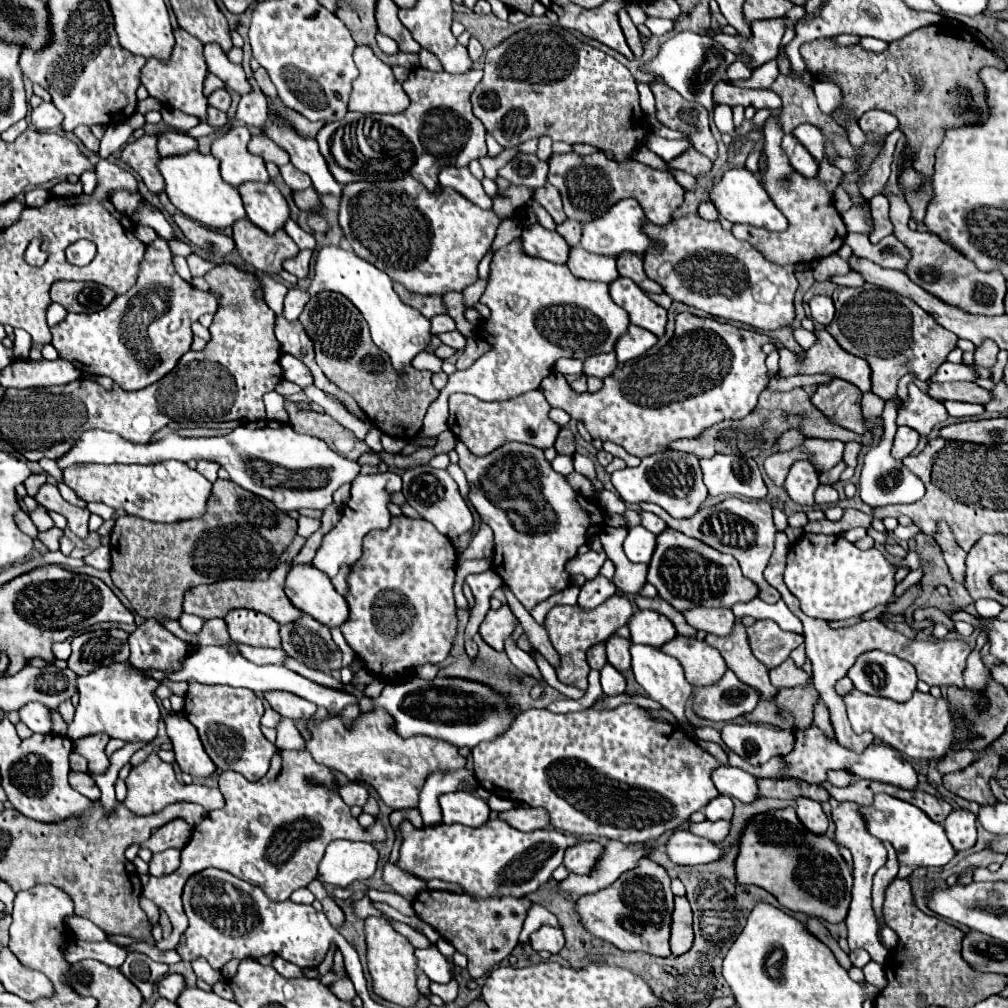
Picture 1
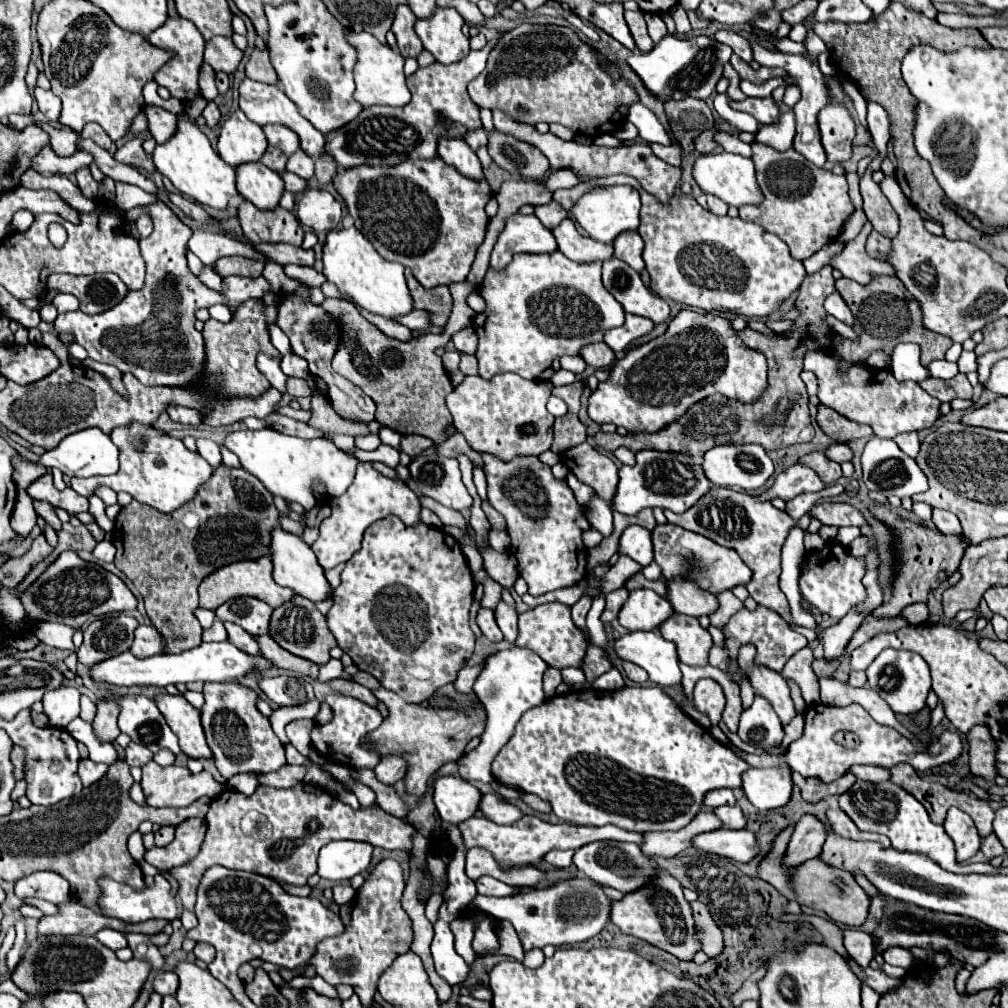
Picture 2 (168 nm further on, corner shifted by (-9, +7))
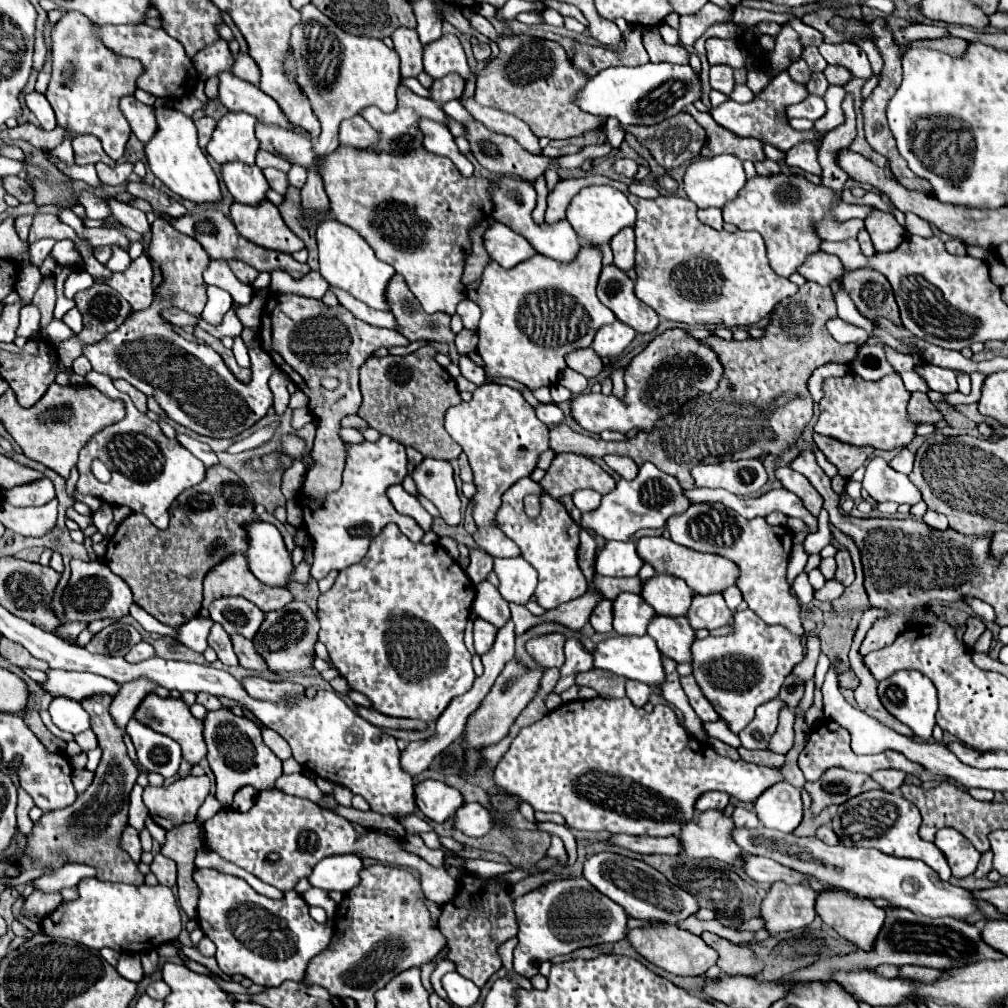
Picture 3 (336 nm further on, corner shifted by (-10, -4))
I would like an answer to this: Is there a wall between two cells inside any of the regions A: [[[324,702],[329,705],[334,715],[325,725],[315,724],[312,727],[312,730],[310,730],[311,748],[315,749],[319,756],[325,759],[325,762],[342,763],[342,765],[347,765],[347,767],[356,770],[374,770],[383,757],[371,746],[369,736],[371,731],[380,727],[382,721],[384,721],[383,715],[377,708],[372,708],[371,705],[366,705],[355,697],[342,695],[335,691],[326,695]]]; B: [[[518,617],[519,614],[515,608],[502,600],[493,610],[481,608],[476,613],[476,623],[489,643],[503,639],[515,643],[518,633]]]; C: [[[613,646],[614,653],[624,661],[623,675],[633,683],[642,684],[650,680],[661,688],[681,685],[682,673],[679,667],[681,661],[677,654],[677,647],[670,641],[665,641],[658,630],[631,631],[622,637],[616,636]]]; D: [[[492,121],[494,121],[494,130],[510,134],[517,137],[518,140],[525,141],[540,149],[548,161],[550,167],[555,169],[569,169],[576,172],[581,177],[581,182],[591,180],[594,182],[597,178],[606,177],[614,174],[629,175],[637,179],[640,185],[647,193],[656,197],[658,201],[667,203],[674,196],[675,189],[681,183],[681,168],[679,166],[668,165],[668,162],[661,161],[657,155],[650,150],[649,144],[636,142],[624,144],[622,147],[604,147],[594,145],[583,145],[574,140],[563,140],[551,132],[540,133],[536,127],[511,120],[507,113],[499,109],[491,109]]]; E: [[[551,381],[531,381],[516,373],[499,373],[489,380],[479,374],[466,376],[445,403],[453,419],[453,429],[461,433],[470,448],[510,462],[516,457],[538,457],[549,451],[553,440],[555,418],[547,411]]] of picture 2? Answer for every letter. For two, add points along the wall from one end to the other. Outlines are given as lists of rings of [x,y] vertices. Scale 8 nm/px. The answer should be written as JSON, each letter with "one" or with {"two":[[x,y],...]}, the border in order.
{"A":"one","B":{"two":[[493,610],[493,617],[503,638]]},"C":{"two":[[624,662],[627,660],[637,664],[647,674],[649,679]]},"D":"one","E":"one"}

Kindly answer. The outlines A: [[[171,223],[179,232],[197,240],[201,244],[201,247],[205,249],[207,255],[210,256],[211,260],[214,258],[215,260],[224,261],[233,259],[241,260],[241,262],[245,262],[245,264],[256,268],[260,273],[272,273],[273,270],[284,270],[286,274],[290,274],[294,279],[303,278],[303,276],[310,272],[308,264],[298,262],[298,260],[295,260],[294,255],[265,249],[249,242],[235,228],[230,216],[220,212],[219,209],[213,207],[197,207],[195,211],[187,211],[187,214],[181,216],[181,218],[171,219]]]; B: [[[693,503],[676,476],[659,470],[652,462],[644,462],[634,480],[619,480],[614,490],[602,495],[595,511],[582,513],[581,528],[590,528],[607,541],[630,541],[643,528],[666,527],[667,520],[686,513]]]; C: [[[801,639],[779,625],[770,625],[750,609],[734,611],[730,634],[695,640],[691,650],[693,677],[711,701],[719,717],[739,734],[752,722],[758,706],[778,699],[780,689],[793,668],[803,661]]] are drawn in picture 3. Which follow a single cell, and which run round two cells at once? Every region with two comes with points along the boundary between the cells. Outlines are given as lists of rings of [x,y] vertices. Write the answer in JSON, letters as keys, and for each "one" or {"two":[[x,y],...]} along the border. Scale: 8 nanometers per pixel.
{"A":"one","B":"one","C":"one"}

